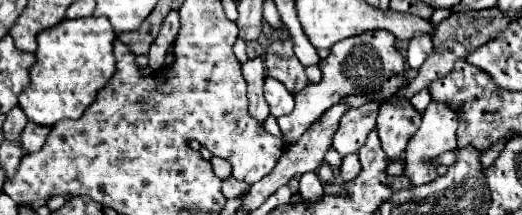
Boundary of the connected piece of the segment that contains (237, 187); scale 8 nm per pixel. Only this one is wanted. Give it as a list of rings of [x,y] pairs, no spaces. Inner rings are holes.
[[[229,177],[222,181],[222,193],[226,199],[234,199],[242,195],[250,185],[243,181],[238,181],[233,177]]]

